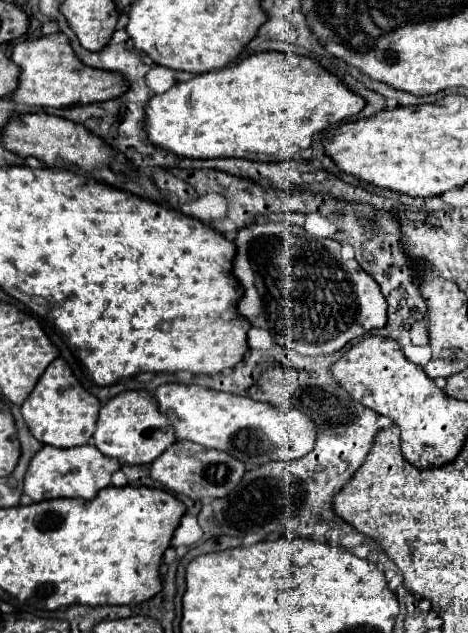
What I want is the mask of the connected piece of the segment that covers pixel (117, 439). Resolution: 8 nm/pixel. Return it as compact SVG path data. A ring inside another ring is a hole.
M137 389L123 391L101 407L93 441L101 453L119 459L125 465L145 465L153 463L169 445L173 445L173 441L177 441L177 437L173 427L169 427L169 419L161 415L155 395Z

